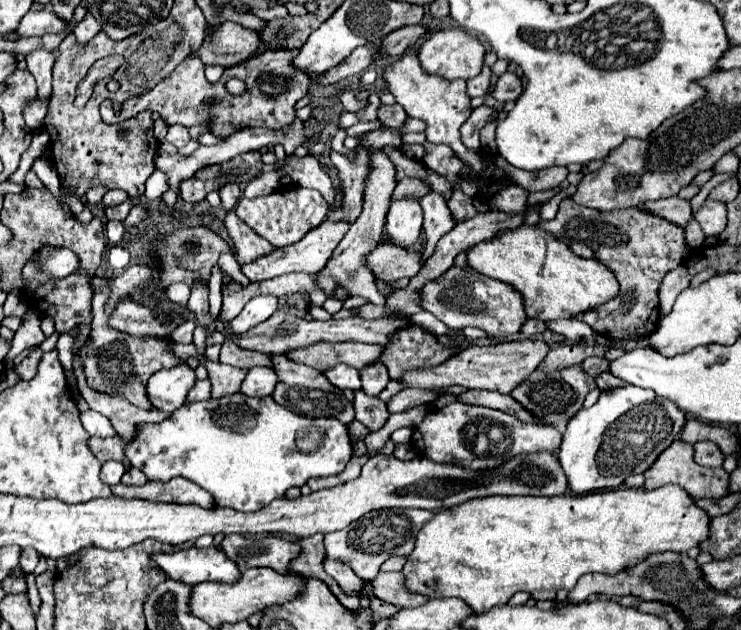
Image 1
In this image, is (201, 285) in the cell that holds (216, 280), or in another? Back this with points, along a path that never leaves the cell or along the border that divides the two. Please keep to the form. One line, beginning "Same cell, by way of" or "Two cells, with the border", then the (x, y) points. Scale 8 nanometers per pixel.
Two cells, with the border (209, 279), (209, 315), (212, 317), (212, 320), (215, 321)

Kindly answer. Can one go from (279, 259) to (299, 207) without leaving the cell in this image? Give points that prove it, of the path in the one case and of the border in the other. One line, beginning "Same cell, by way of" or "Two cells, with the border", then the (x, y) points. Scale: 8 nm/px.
Two cells, with the border (277, 249), (295, 244), (309, 231), (312, 231), (312, 228), (316, 228), (316, 226), (319, 226), (327, 219)

